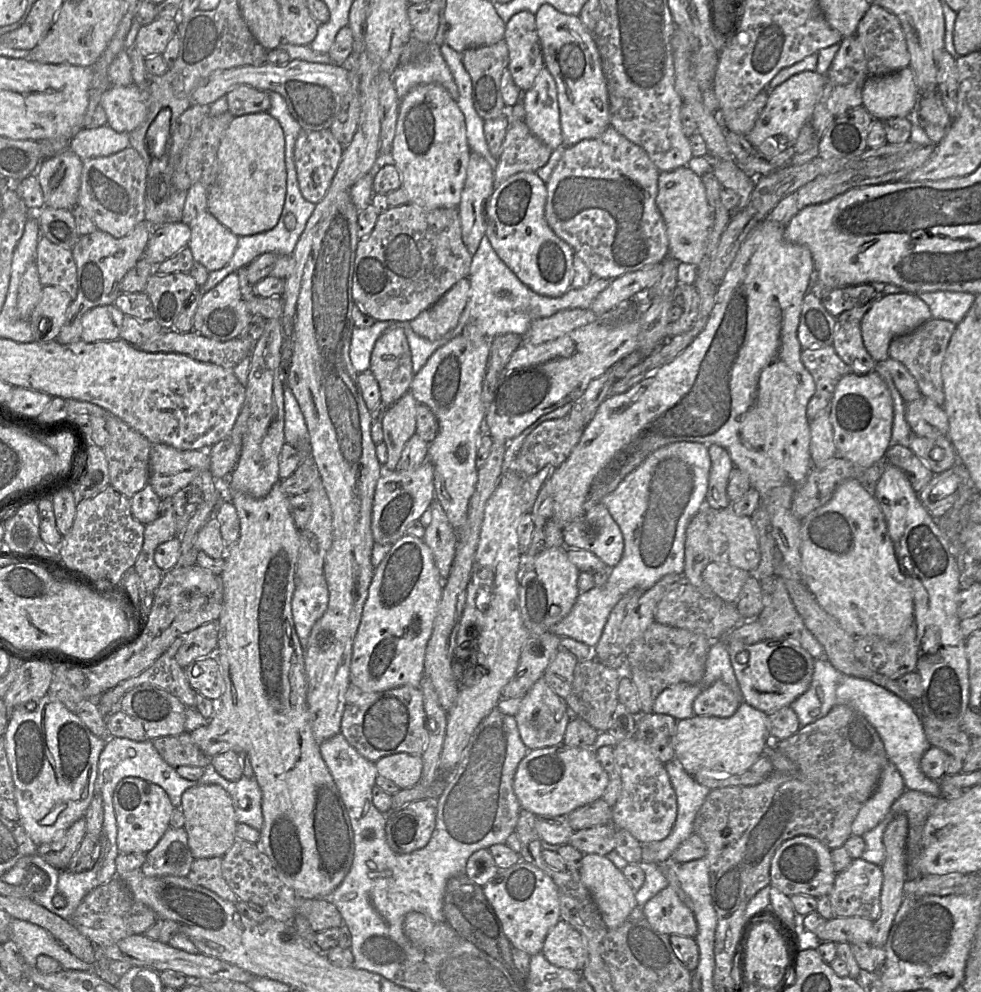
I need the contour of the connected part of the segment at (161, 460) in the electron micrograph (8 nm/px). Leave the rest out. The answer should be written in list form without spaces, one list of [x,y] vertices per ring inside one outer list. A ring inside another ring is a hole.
[[[162,443],[151,444],[149,484],[161,499],[186,489],[197,475],[209,467],[207,450],[179,450]]]

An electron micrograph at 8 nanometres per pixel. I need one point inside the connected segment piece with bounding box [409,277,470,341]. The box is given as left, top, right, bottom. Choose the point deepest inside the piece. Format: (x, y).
(434, 322)

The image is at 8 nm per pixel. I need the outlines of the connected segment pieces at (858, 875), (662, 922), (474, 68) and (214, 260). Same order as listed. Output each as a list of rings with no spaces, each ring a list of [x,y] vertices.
[[[863,858],[853,859],[847,869],[837,873],[832,890],[828,897],[832,910],[838,917],[862,917],[876,921],[880,916],[880,896],[883,885],[882,867]]]
[[[668,885],[643,907],[642,913],[657,932],[670,936],[695,938],[697,922],[693,912],[679,899],[676,891]]]
[[[505,39],[465,50],[462,61],[471,77],[472,101],[477,114],[486,121],[507,113],[501,94],[501,78],[509,64]]]
[[[210,212],[199,214],[190,224],[191,237],[188,247],[195,262],[202,264],[208,272],[226,266],[231,260],[238,243],[238,236],[224,227]]]

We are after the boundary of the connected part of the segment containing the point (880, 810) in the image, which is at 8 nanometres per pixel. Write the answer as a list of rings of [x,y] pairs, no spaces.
[[[890,761],[881,772],[877,787],[871,797],[864,803],[855,818],[851,834],[863,836],[876,827],[888,814],[894,802],[906,790],[904,780]]]

